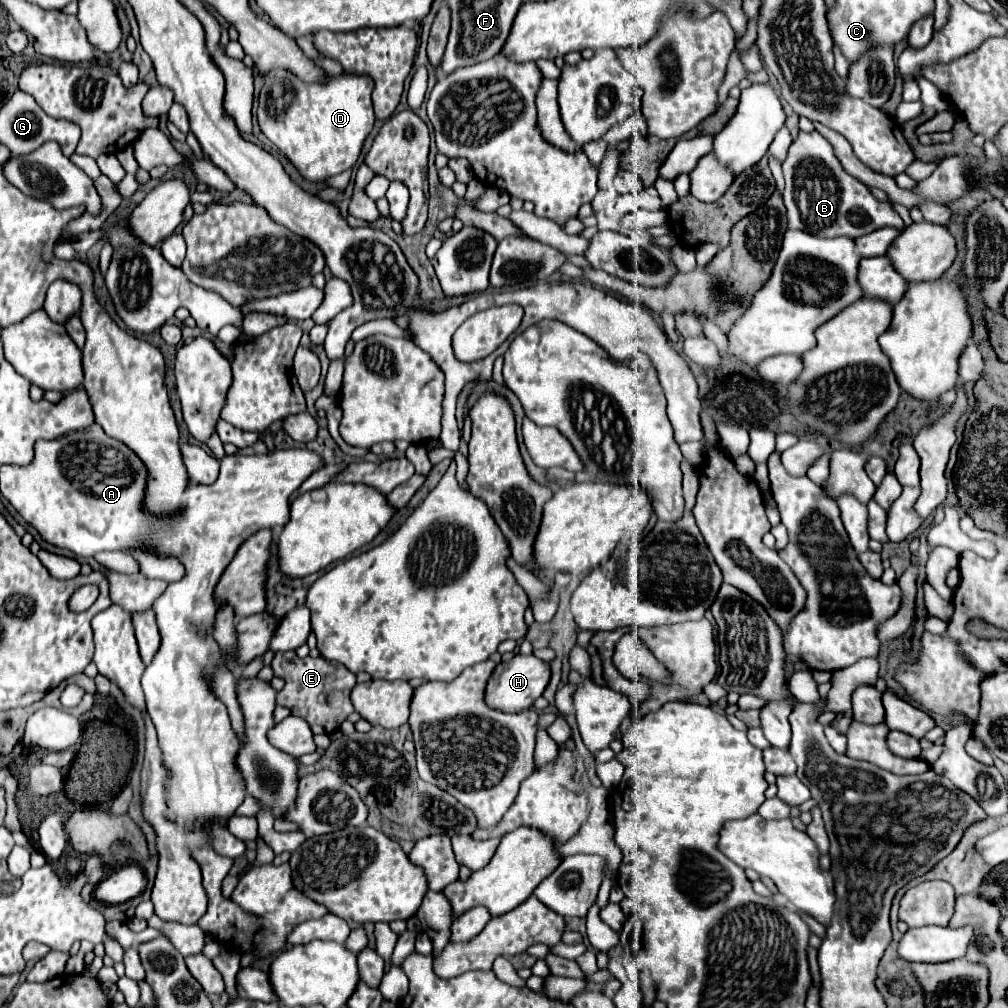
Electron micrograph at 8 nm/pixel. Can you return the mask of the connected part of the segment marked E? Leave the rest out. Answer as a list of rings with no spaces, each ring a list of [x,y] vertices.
[[[293,650],[277,652],[271,666],[273,666],[275,676],[285,680],[285,688],[279,692],[277,704],[287,706],[293,712],[293,716],[307,720],[315,734],[335,732],[353,712],[349,694],[355,686],[355,674],[349,672],[345,666],[337,662],[329,662],[321,656],[319,658],[311,658],[311,656],[299,658]]]

